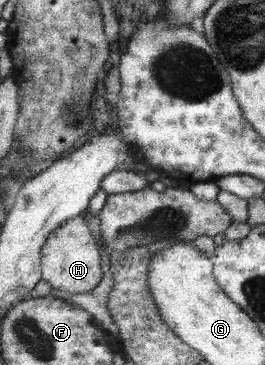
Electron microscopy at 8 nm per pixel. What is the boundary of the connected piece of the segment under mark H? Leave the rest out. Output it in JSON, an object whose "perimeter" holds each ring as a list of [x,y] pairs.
{"perimeter":[[[85,215],[67,220],[56,231],[52,231],[41,252],[43,279],[52,288],[78,294],[90,292],[102,280],[102,252],[103,244],[94,238],[93,229]]]}

